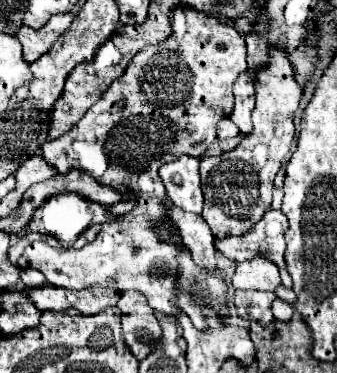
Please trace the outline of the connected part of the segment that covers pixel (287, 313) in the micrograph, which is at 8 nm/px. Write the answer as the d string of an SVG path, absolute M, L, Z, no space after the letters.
M278 298L274 300L272 312L274 312L274 318L280 320L280 322L290 322L290 318L292 318L292 314L294 314L294 310L292 310L286 302L282 302L282 300L278 300Z

